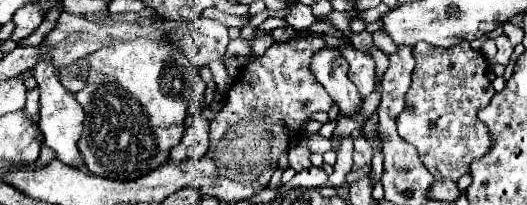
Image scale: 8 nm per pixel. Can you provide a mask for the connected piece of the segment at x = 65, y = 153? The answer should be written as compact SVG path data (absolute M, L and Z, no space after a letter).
M40 60L36 64L36 68L32 70L32 74L40 88L40 122L38 122L38 126L44 134L44 142L56 152L56 156L64 164L68 164L68 166L74 164L78 168L84 168L84 162L82 162L82 156L78 150L78 138L80 138L82 122L84 122L82 106L78 104L76 96L60 84L60 80L56 76L56 68L52 68L50 60Z

